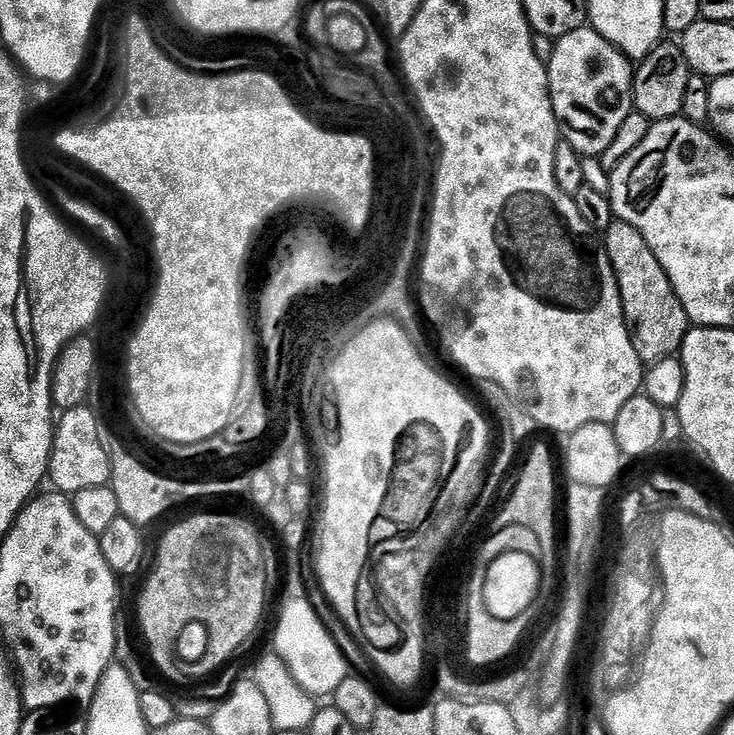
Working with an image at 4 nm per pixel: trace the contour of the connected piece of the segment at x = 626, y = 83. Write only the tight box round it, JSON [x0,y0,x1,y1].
[546,26,634,158]

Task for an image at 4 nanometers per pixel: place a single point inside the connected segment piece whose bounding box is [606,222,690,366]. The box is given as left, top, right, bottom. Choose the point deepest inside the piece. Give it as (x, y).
(658, 322)

